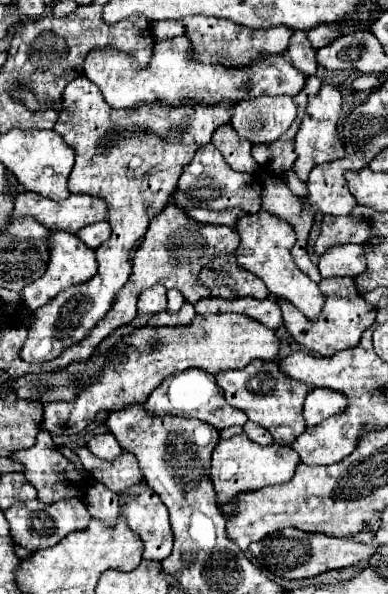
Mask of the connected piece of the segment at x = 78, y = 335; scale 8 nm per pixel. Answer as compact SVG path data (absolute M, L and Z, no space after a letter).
M79 75L65 87L63 111L59 113L55 131L75 149L69 191L103 197L113 235L95 249L99 269L93 279L61 291L51 303L33 311L35 321L19 353L23 361L43 363L59 357L67 347L85 339L107 315L113 299L131 275L129 253L133 245L145 235L151 219L165 209L183 167L193 159L195 151L211 141L217 127L229 123L229 109L229 103L213 107L167 107L163 103L153 103L133 109L113 109L105 103L99 87L85 75Z

